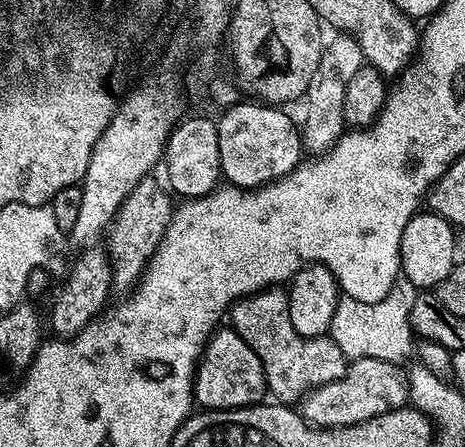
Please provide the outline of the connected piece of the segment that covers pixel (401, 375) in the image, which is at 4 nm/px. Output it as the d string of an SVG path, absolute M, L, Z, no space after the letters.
M356 359L345 370L339 381L329 382L310 391L301 403L301 412L312 426L346 427L353 423L366 423L371 417L379 417L388 411L394 411L409 403L409 381L406 372L396 363L378 359Z

